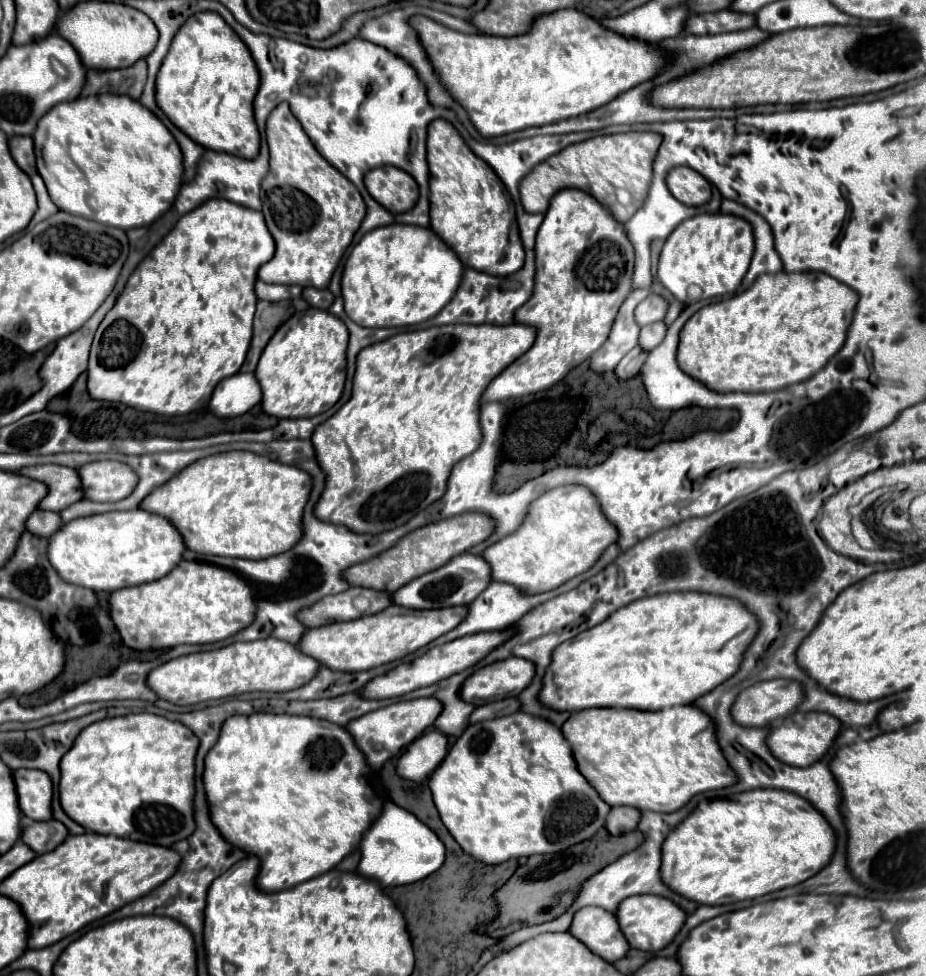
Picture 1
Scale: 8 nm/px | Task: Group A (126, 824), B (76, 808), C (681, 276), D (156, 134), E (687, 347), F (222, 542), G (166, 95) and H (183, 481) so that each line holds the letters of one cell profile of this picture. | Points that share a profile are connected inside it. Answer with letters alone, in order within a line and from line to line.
A B
C
D
E
F H
G

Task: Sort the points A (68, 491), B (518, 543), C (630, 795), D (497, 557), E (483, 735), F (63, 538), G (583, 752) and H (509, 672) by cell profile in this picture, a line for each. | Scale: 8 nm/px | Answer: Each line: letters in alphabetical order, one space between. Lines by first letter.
A
B D
C G
E
F
H

